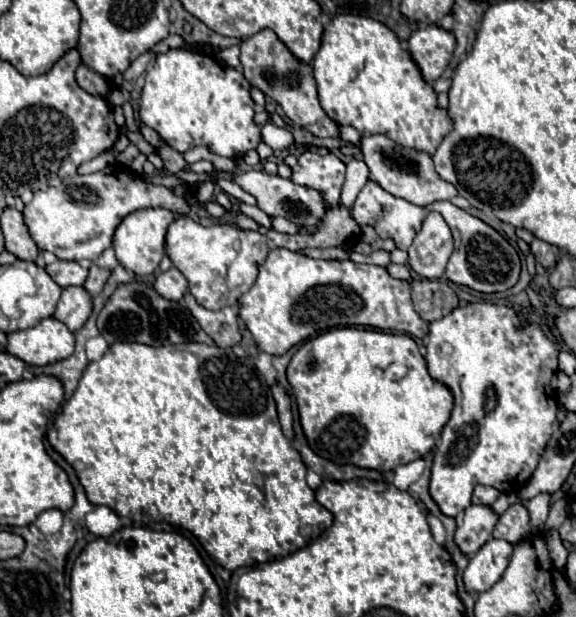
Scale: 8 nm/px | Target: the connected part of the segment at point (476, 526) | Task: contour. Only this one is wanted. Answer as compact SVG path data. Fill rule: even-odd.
M468 506L462 524L456 528L454 542L464 556L472 556L492 538L492 528L498 516L488 506Z

